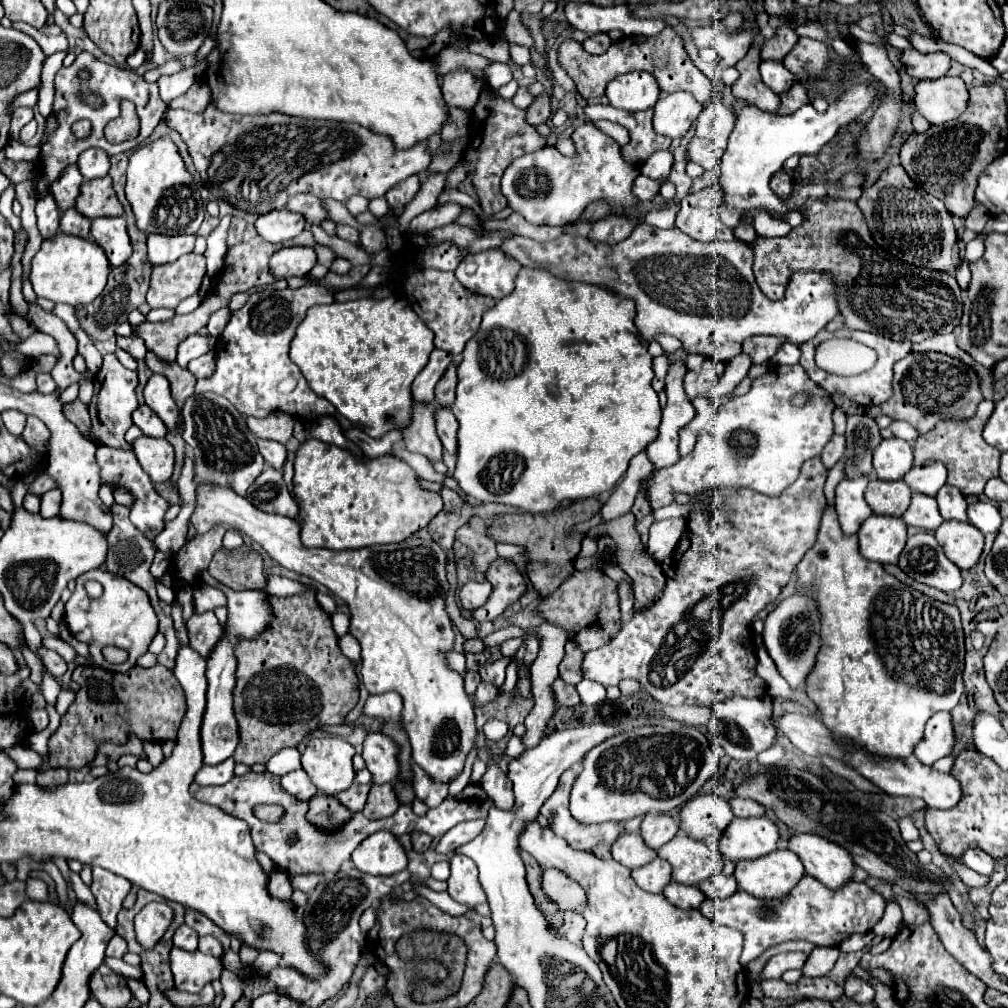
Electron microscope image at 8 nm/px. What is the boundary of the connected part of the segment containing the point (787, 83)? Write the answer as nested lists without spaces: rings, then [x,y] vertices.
[[[766,60],[760,64],[760,74],[762,74],[762,80],[764,84],[776,92],[776,94],[782,94],[782,92],[788,92],[790,86],[794,84],[794,74],[790,74],[782,62],[772,62],[772,60]]]

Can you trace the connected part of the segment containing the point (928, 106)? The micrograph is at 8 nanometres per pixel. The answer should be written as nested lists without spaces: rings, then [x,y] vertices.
[[[962,78],[920,80],[914,88],[914,104],[930,124],[952,122],[966,110],[968,88]]]

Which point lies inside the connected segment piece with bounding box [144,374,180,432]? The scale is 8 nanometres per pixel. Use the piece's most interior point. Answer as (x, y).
(157, 392)

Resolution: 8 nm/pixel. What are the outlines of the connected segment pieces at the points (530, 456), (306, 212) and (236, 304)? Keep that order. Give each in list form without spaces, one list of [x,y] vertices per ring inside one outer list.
[[[522,268],[516,278],[516,288],[512,294],[496,302],[484,318],[478,334],[468,340],[462,360],[456,368],[458,372],[458,388],[456,402],[452,412],[460,424],[458,428],[458,462],[454,470],[454,478],[468,496],[480,502],[500,502],[506,506],[514,506],[520,510],[528,510],[532,514],[552,512],[562,502],[582,500],[590,496],[598,496],[616,486],[616,482],[624,476],[628,462],[648,448],[658,438],[658,426],[662,418],[658,394],[652,388],[652,356],[648,352],[648,342],[634,328],[634,302],[622,300],[620,296],[610,296],[610,292],[602,292],[602,288],[594,288],[590,284],[570,284],[568,280],[554,280],[548,272],[538,272],[538,268]]]
[[[296,194],[286,202],[286,210],[298,212],[306,218],[308,224],[320,224],[328,220],[328,210],[322,206],[322,200],[312,194]]]
[[[252,288],[247,292],[235,294],[231,298],[230,303],[229,303],[230,312],[234,312],[234,311],[242,308],[246,304],[246,302],[248,301],[250,294],[254,293],[254,291],[256,291],[256,288]]]

